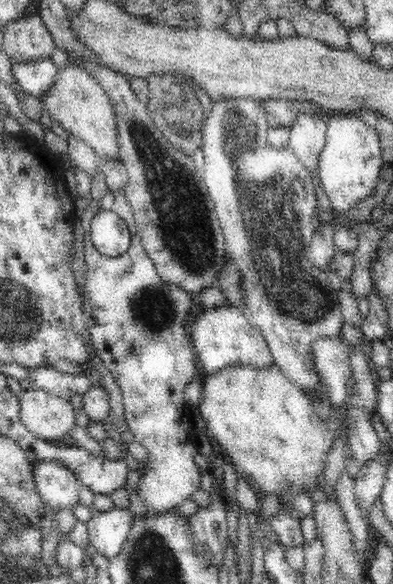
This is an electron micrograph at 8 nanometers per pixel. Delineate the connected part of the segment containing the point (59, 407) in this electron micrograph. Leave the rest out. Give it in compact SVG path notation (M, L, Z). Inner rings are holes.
M44 390L21 391L21 419L35 437L58 445L72 444L76 411L69 401Z

